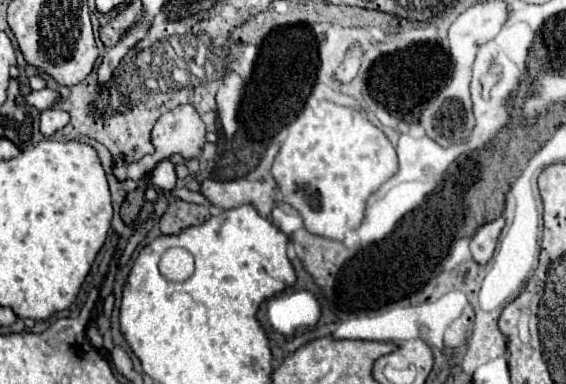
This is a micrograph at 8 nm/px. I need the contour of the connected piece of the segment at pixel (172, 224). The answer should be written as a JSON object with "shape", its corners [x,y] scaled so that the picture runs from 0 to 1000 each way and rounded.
{"shape":[[[311,521],[311,526],[297,531],[297,542],[283,563],[279,583],[283,583],[286,609],[314,609],[314,599],[325,599],[329,589],[357,583],[364,568],[371,568],[371,552],[364,536]]]}

